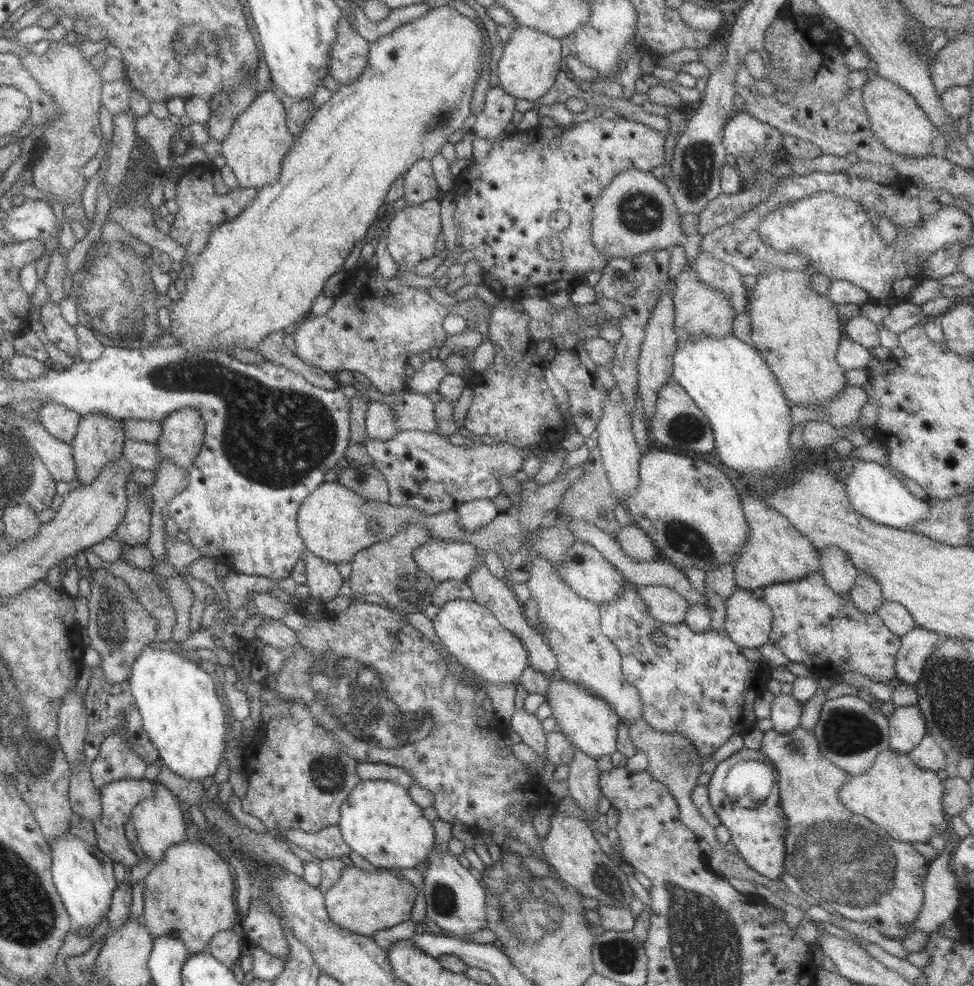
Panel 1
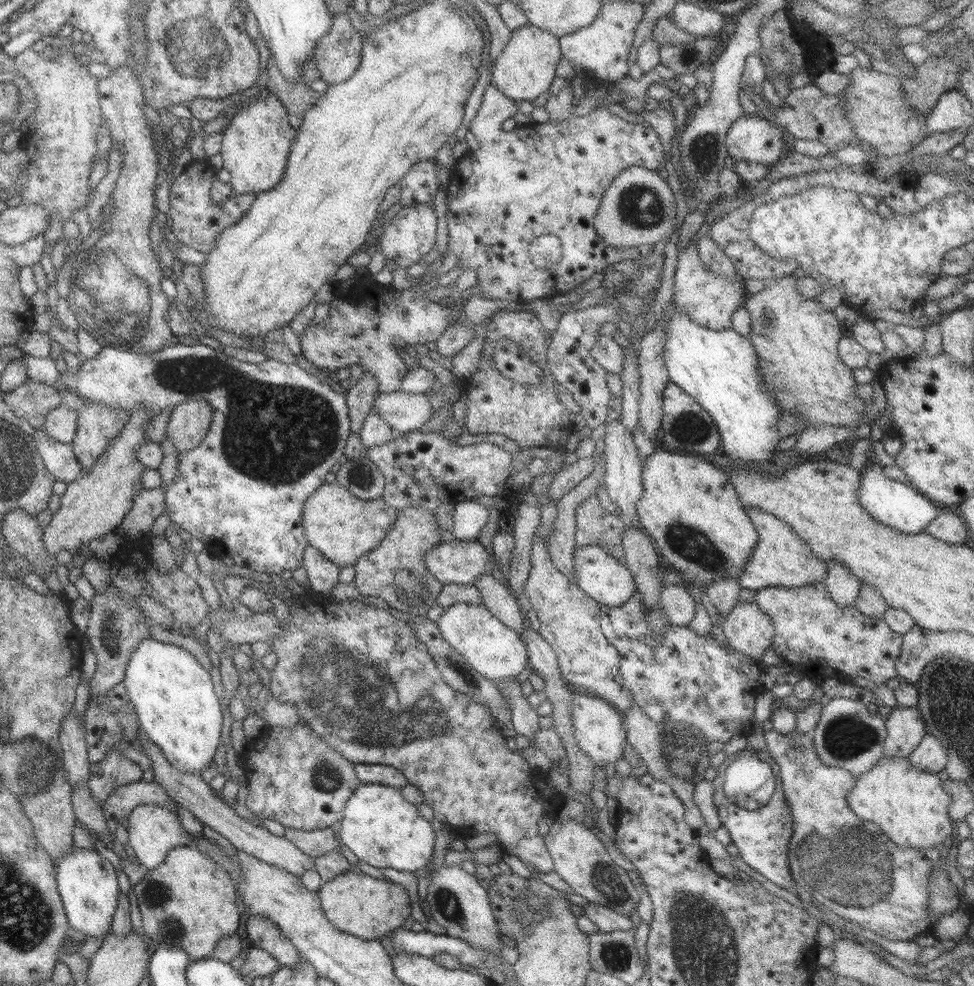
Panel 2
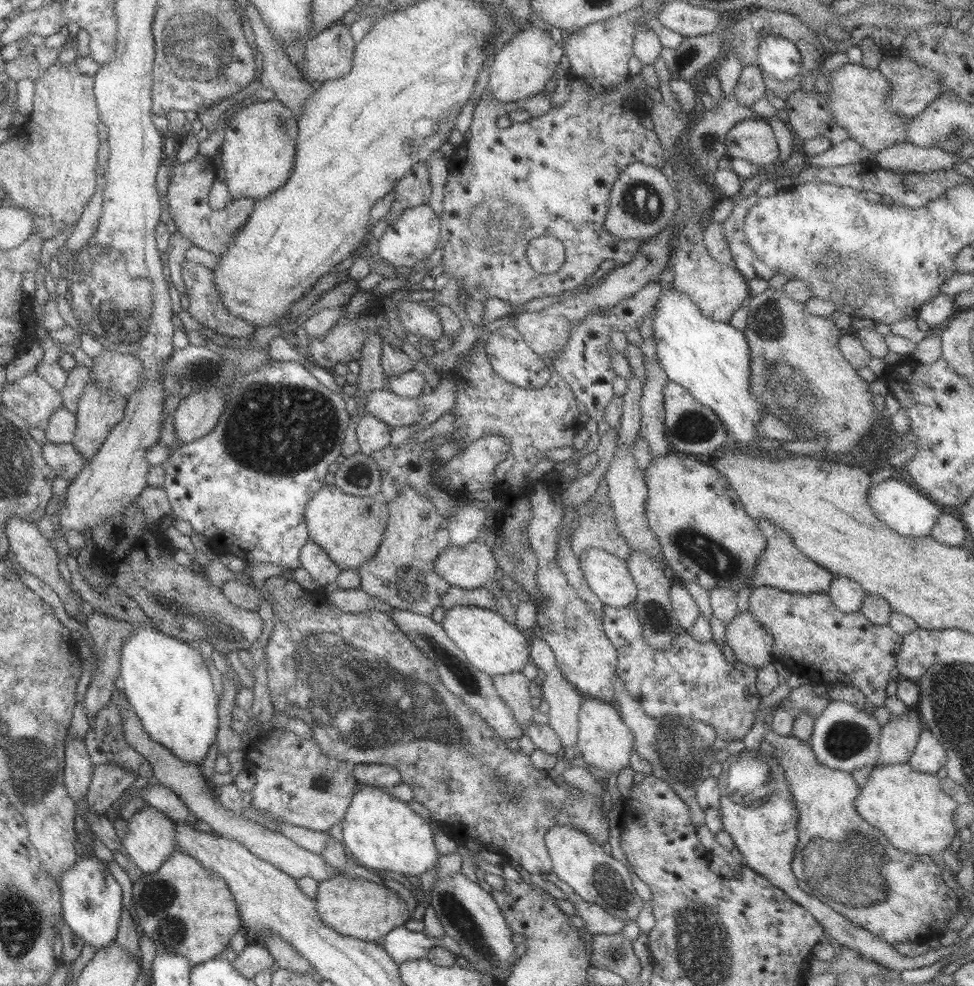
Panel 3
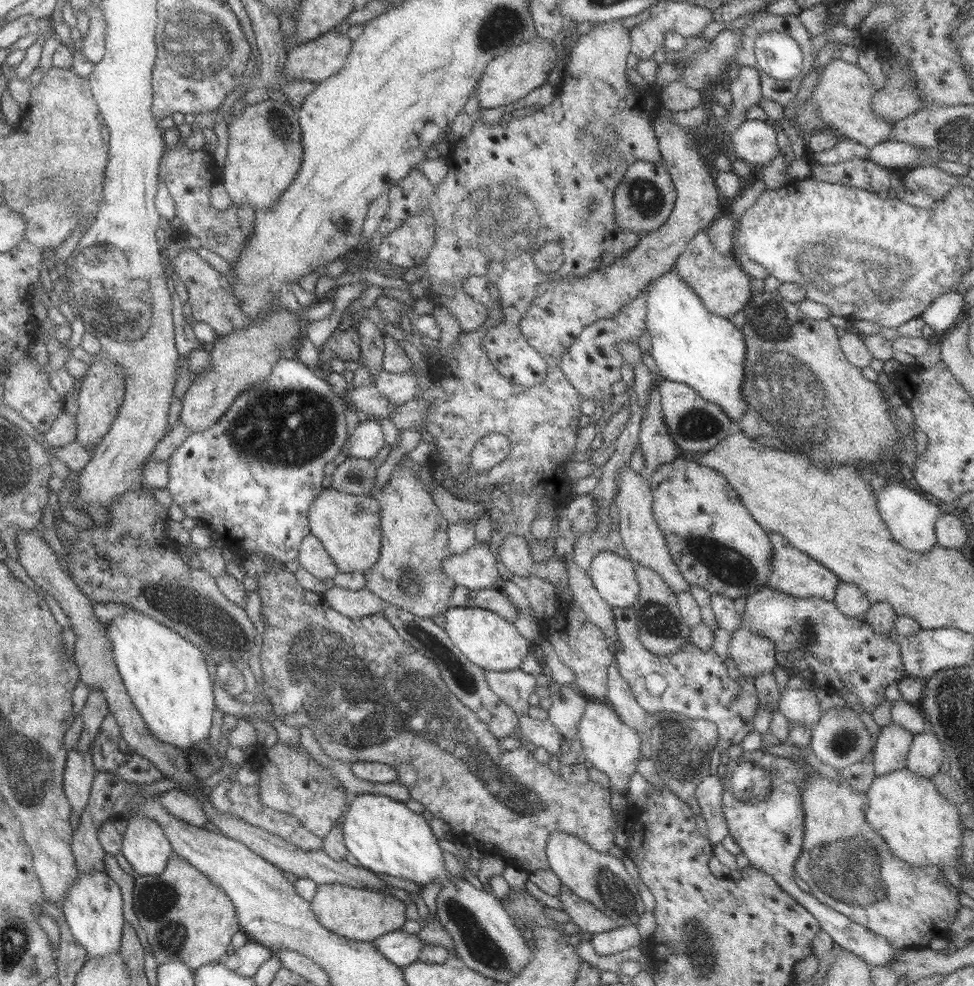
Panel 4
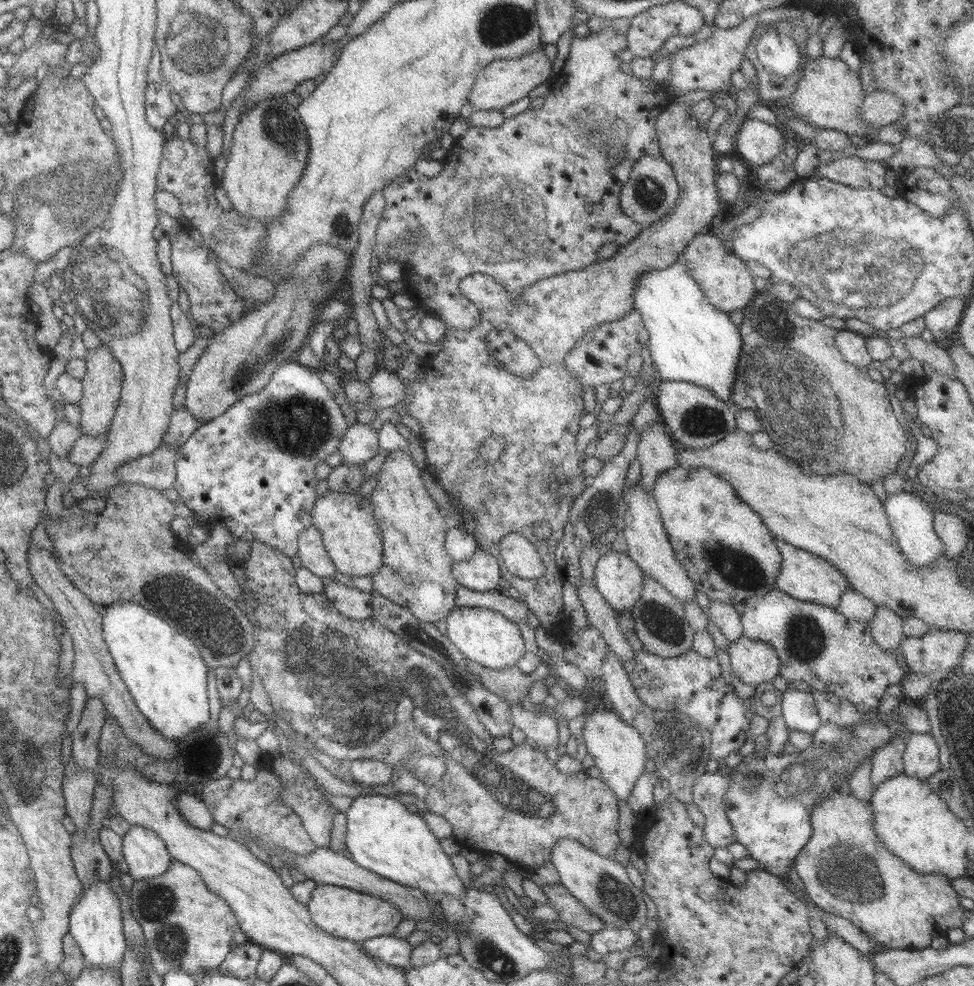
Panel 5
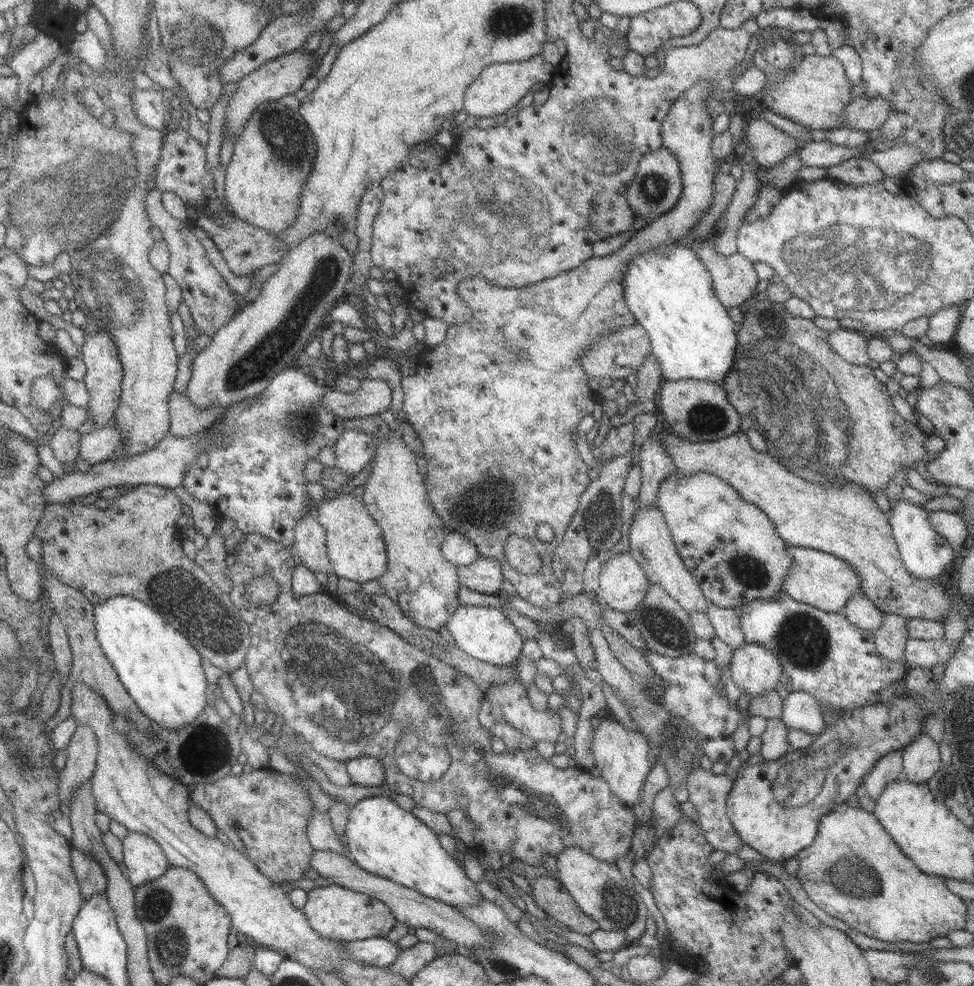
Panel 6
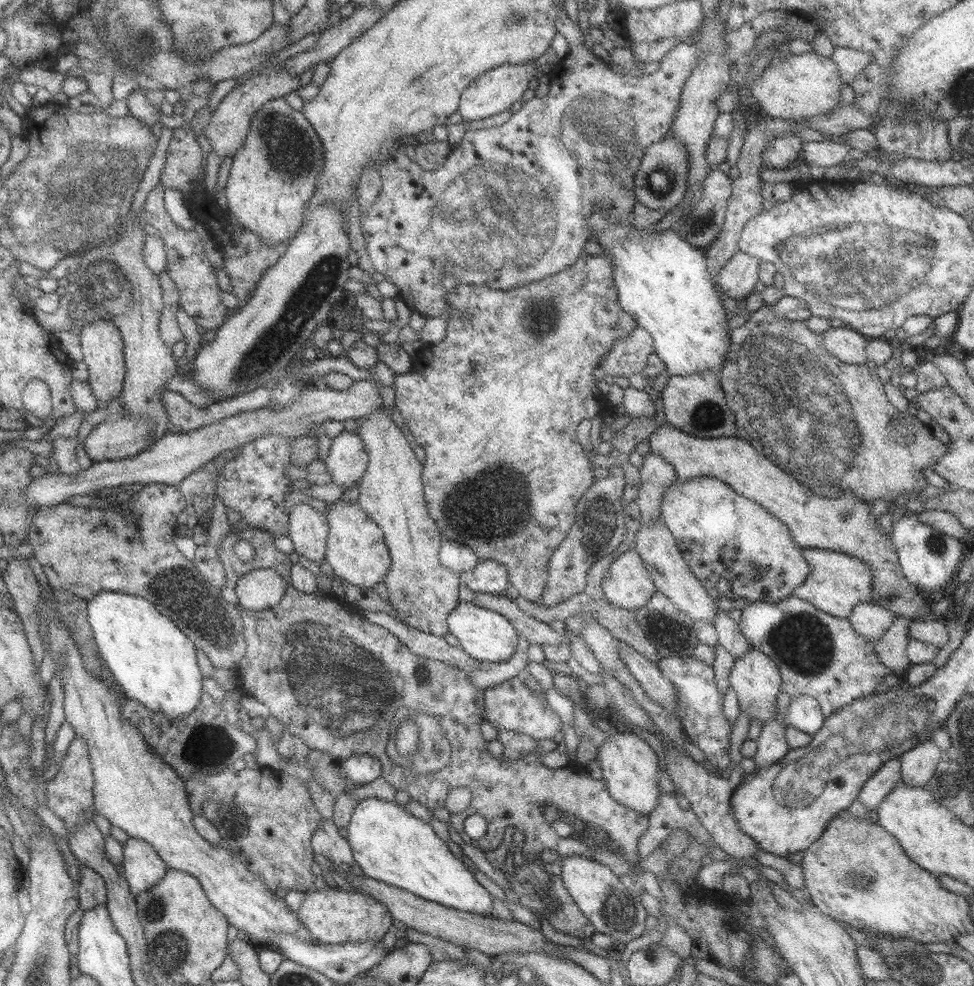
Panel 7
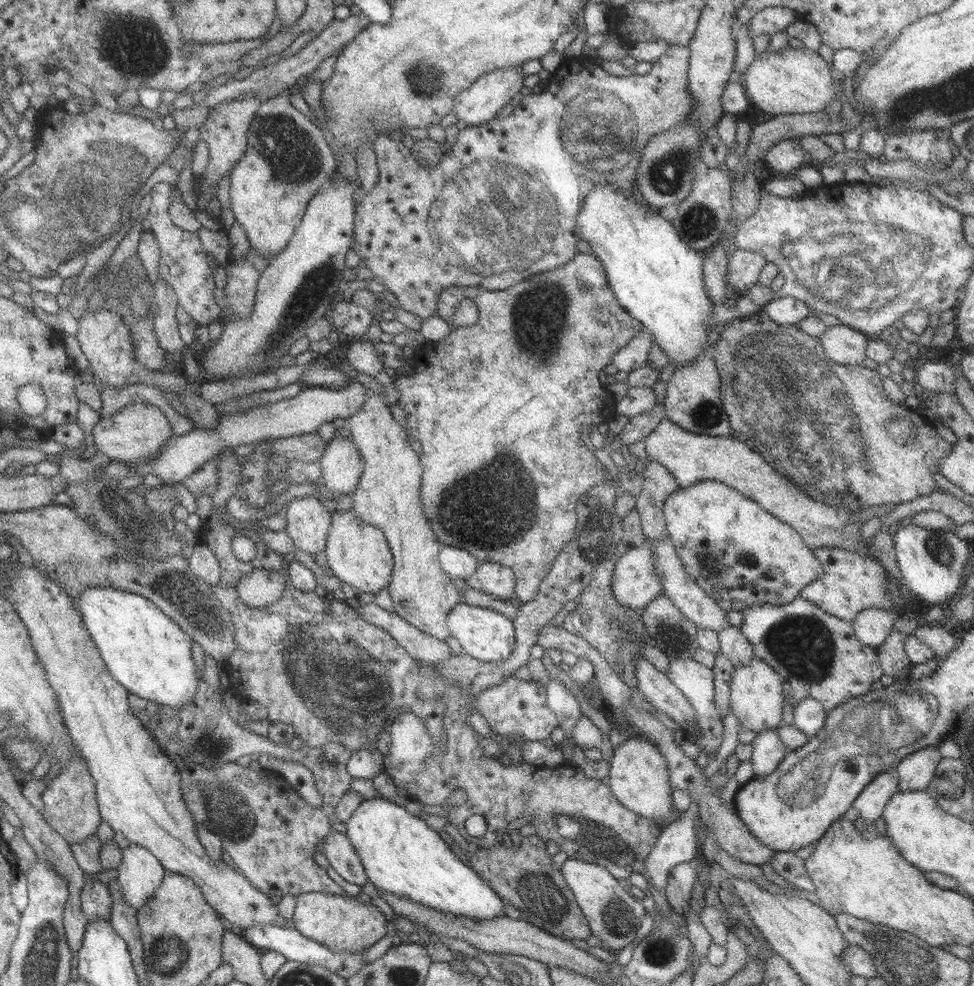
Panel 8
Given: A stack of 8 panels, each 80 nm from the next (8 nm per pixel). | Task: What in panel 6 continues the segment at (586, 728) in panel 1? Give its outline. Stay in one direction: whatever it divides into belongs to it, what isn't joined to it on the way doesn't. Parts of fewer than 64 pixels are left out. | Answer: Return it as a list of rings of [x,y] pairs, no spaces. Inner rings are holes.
[[[608,716],[602,718],[594,730],[591,750],[595,766],[602,771],[601,778],[607,781],[612,794],[628,806],[635,805],[640,800],[642,786],[655,762],[653,745],[647,742],[647,737]]]

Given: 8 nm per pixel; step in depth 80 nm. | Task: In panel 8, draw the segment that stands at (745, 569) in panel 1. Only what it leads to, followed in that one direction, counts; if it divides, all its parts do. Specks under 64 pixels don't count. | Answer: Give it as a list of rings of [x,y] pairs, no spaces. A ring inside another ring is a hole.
[[[820,547],[813,549],[813,555],[822,563],[823,571],[800,591],[802,598],[819,606],[828,614],[850,622],[865,608],[876,607],[886,610],[896,608],[901,611],[900,606],[893,604],[889,599],[885,586],[890,575],[880,560],[841,548]]]

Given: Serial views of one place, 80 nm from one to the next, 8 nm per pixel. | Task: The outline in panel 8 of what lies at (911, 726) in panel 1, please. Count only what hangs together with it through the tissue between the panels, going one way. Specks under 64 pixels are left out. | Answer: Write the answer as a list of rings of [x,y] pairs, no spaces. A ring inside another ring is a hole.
[[[897,766],[881,772],[862,790],[852,805],[857,808],[860,817],[868,822],[871,829],[874,821],[880,818],[886,803],[898,792],[898,774]]]

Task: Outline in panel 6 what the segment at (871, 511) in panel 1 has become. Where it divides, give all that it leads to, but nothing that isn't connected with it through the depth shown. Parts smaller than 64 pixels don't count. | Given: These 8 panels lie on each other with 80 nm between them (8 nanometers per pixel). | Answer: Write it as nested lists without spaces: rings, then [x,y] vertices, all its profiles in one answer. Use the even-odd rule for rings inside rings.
[[[903,497],[896,500],[891,511],[888,512],[889,523],[897,542],[898,553],[901,555],[906,568],[918,578],[936,579],[954,559],[952,547],[949,542],[936,532],[930,524],[929,514],[924,504],[913,504]]]

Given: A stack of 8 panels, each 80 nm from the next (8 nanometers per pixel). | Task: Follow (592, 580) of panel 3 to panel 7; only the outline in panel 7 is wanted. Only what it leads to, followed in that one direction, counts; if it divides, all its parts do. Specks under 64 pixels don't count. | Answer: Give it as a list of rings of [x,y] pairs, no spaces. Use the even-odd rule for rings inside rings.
[[[628,550],[616,555],[610,563],[609,571],[601,582],[605,600],[633,612],[644,606],[657,588],[639,552]]]

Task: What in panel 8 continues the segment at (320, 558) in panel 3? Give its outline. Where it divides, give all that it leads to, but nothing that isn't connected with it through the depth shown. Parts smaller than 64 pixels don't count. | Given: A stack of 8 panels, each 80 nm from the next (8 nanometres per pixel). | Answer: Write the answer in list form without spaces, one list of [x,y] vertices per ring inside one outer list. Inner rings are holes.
[[[313,495],[296,498],[288,504],[285,531],[292,538],[295,548],[312,556],[325,550],[332,524],[332,512],[321,503],[321,497]]]

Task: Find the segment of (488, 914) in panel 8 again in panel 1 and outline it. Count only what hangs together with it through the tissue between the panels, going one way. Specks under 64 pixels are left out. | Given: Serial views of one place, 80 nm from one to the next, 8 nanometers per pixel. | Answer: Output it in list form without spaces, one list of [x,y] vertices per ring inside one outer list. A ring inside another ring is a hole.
[[[361,780],[340,807],[338,826],[345,843],[370,864],[382,869],[414,868],[425,863],[435,849],[435,828],[424,817],[422,806],[416,805],[408,790],[390,780]]]

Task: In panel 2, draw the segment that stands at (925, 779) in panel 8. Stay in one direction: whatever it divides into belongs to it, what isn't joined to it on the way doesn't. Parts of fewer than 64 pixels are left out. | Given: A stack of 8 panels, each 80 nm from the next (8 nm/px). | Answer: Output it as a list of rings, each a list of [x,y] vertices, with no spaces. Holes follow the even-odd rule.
[[[926,733],[922,742],[907,758],[917,769],[937,773],[949,763],[949,756],[943,744],[932,734]]]

